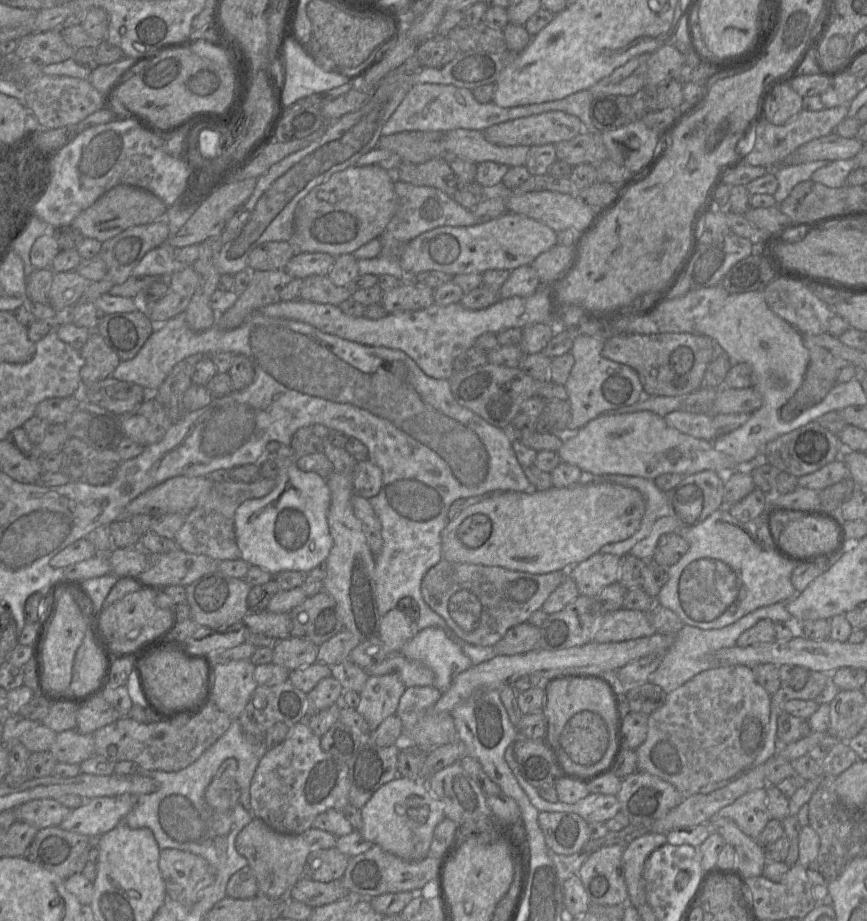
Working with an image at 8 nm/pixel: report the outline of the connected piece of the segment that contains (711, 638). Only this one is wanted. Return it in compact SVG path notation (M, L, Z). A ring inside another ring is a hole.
M778 602L758 608L733 624L720 629L705 630L685 624L682 629L676 633L673 645L665 653L658 668L650 674L648 681L660 686L666 693L670 693L698 673L711 669L711 662L708 661L709 654L722 648L735 646L738 637L762 619L770 619L774 623L793 622L793 624L795 624L795 621L786 608L786 602Z

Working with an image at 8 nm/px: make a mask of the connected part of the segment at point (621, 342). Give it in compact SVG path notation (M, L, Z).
M696 332L620 334L604 341L602 356L633 368L642 384L643 396L686 396L703 386L712 351L712 339Z

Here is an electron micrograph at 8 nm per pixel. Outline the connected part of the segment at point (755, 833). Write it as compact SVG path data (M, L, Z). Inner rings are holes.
M766 788L744 794L720 809L715 816L731 819L746 835L757 840L771 819L767 810Z

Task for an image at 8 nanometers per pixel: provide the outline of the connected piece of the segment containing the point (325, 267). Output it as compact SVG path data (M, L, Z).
M297 252L285 266L293 278L305 279L313 275L328 275L335 257L322 252Z

